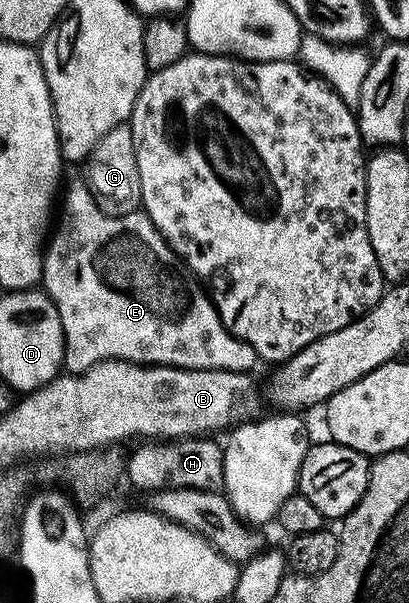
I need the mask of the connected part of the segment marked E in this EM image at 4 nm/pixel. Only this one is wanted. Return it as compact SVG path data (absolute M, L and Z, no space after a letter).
M78 180L66 192L65 199L63 198L64 194L59 202L61 219L58 222L56 219L55 229L52 231L43 251L40 285L55 304L55 308L59 312L59 320L63 324L63 332L65 333L65 360L63 366L68 373L84 374L95 364L106 362L112 358L123 360L124 362L135 362L142 366L179 366L182 370L230 370L240 374L252 371L252 366L258 365L259 359L257 353L251 348L251 344L242 342L240 338L235 337L226 328L216 306L213 304L212 297L207 293L206 287L186 269L182 263L181 256L171 249L165 237L157 231L155 224L151 224L151 220L144 212L134 212L123 216L105 214L99 208L97 201L93 199L93 194L89 191L88 185L81 180Z

